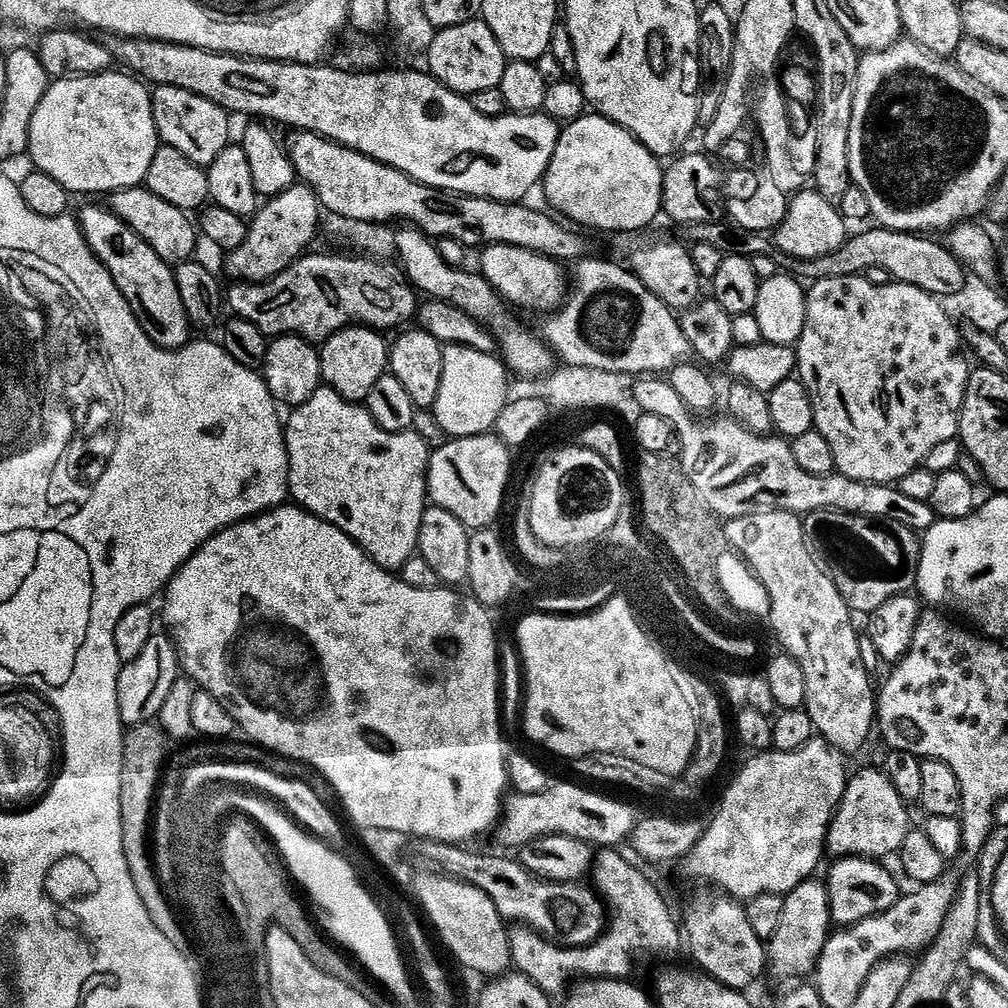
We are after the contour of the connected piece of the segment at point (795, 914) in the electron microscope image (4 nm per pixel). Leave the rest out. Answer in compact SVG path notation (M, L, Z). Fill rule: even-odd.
M816 878L803 880L792 893L784 896L782 918L778 918L778 928L766 944L767 971L780 980L792 980L788 982L811 977L833 928L827 883L820 881L819 884Z

